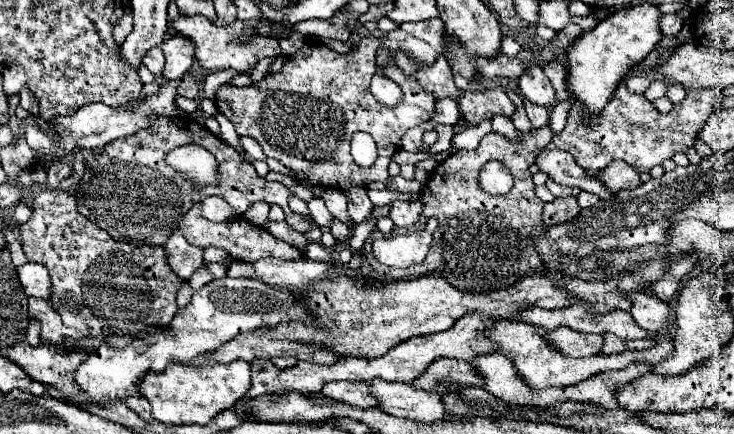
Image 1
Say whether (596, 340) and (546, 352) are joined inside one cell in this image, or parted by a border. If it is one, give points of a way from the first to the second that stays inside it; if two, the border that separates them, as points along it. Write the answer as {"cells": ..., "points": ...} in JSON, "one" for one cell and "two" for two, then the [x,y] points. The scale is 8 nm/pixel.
{"cells":"two","points":[[548,337],[561,352],[565,352],[569,356],[584,358],[600,353]]}

